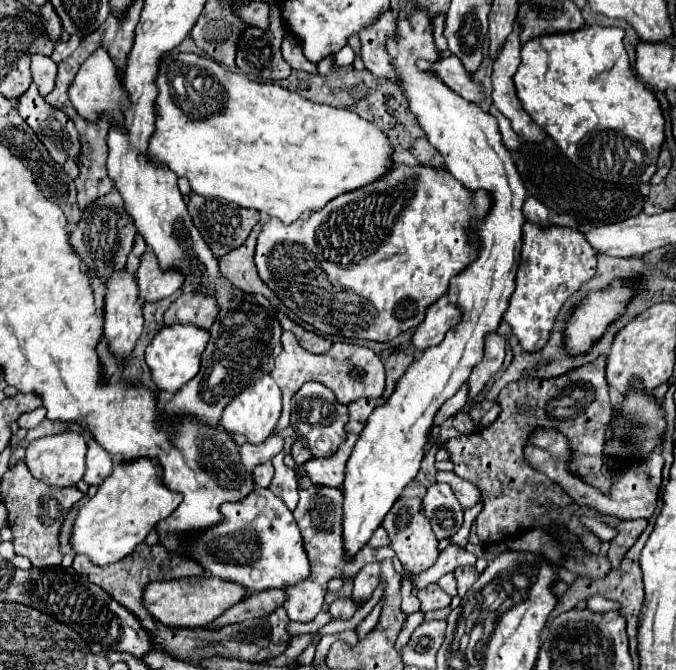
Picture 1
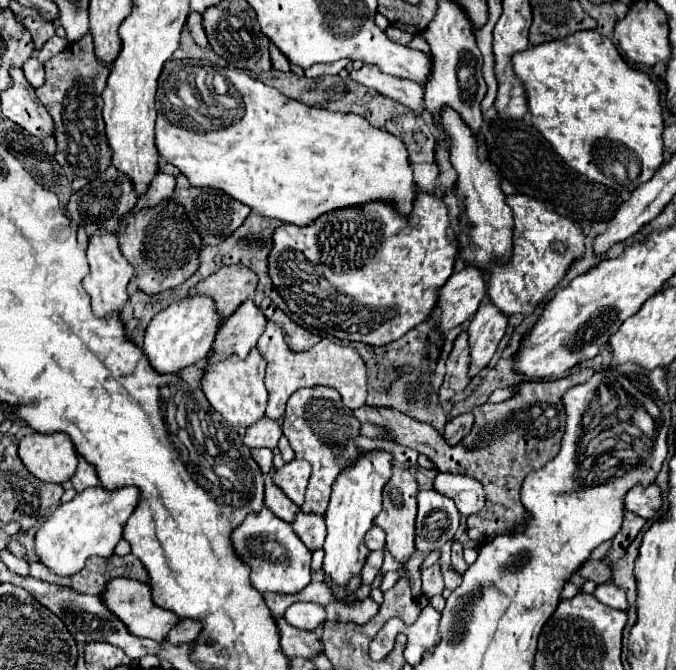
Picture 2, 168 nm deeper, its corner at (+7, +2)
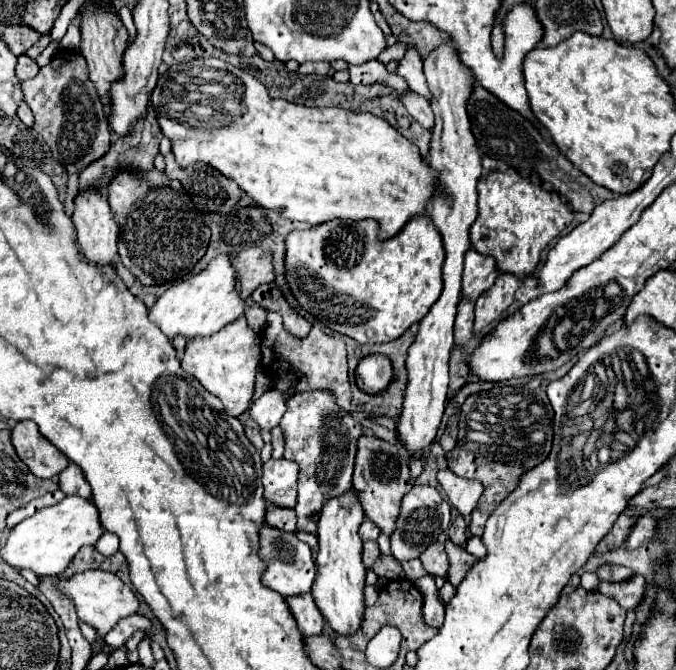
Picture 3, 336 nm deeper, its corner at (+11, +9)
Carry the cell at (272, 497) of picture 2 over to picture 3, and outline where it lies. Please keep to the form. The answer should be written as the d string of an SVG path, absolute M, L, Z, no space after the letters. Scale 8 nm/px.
M269 505L269 509L267 509L267 523L271 527L275 527L275 529L295 533L295 511Z

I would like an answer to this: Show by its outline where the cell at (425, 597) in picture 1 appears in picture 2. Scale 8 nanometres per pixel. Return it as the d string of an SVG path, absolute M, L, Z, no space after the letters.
M433 564L431 568L423 570L421 572L421 580L423 580L423 594L427 598L433 598L433 596L439 596L443 592L443 578L441 578L441 572L439 572L439 564Z

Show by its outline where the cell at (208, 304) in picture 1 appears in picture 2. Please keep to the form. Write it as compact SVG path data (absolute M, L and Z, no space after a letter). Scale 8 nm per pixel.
M237 264L237 266L225 266L219 272L211 274L207 280L201 280L195 284L187 296L211 296L215 300L217 314L221 318L227 318L235 312L235 308L255 296L257 276L253 270Z

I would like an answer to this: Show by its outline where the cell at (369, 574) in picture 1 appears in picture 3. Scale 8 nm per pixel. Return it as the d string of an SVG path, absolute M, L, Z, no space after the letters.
M365 541L363 543L363 565L367 569L371 569L371 565L377 561L379 557L379 545L377 541Z

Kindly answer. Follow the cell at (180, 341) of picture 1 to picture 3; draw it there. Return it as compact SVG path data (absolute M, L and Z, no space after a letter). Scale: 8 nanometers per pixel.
M231 255L215 257L201 273L191 275L185 281L171 285L151 307L149 319L169 337L185 335L187 339L193 337L207 337L217 333L223 325L235 321L245 311L245 301L239 295L239 283L235 269L231 265Z

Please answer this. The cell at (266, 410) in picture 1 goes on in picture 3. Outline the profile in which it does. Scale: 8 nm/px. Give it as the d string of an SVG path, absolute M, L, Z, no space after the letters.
M241 315L231 325L221 327L215 335L193 337L185 347L181 367L191 373L211 395L219 397L229 415L239 417L253 397L255 375L261 367L261 339Z

